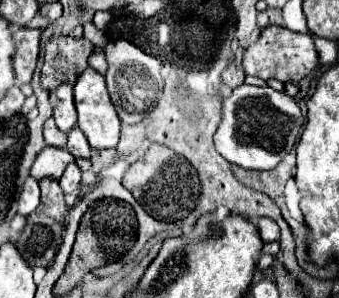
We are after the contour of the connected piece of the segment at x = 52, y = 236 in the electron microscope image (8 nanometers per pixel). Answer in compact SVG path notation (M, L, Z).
M42 179L40 191L42 191L42 201L40 201L38 209L32 213L32 217L28 217L26 227L22 229L22 233L16 239L16 247L18 247L20 255L28 261L28 265L32 269L34 267L48 269L54 263L58 247L62 243L62 235L64 235L64 229L66 229L66 215L68 215L68 205L64 201L64 193L62 193L58 181Z

